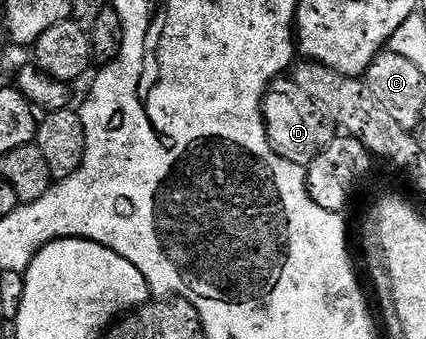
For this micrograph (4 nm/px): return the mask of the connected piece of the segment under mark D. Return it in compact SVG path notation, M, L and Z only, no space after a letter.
M279 77L266 88L262 99L262 118L266 120L266 136L272 149L293 163L310 164L336 138L336 128L330 118L290 77Z

